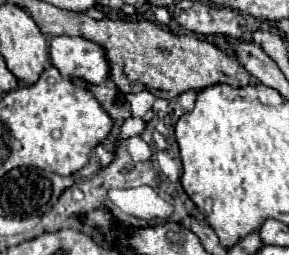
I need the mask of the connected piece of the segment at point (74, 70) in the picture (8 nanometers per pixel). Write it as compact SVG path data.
M55 36L49 56L53 56L53 66L69 78L83 78L89 84L101 86L111 76L111 64L105 50L87 38Z

